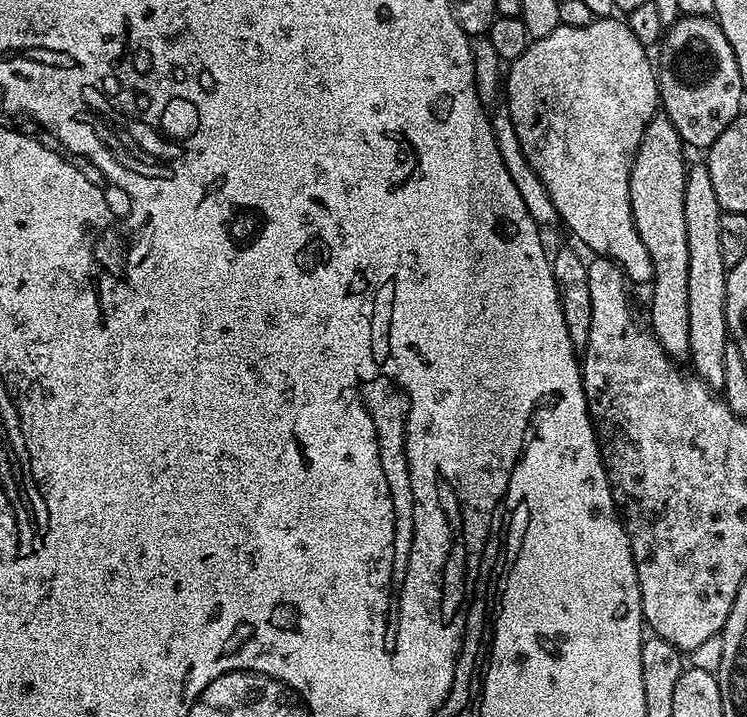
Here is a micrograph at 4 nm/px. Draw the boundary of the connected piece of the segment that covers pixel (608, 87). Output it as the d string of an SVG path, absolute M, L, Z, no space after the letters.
M593 18L586 26L566 26L561 24L550 34L541 40L532 40L528 48L516 60L511 61L506 68L506 96L508 92L508 101L506 107L510 118L513 120L513 130L516 132L516 138L521 144L521 152L525 155L526 162L537 172L541 179L542 186L546 188L549 194L549 200L554 204L554 208L559 216L559 223L568 227L586 247L589 253L598 256L607 256L609 260L616 261L624 269L625 277L636 284L651 285L654 274L654 262L642 246L642 238L636 229L636 223L632 217L632 207L628 197L628 175L632 169L632 160L636 156L636 151L640 149L640 143L644 137L644 131L653 116L658 112L658 89L656 87L656 68L654 60L648 57L649 49L628 29L627 23L623 19L617 18Z

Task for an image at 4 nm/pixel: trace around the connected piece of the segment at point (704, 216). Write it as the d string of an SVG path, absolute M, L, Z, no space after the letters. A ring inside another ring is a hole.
M707 163L692 164L688 170L684 187L684 209L686 210L686 234L688 235L688 293L690 294L690 346L687 359L692 360L691 368L709 388L720 390L726 378L726 346L730 343L728 323L726 322L726 282L728 270L726 262L722 262L722 249L719 228L721 207L718 198L714 198L714 185L710 182L710 170Z

